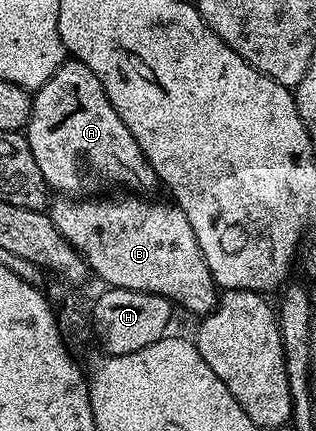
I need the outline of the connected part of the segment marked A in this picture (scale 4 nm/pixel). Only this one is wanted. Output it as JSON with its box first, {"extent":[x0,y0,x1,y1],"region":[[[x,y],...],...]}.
{"extent":[25,58,160,197],"region":[[[68,58],[34,92],[31,101],[29,121],[25,128],[27,144],[33,153],[33,161],[37,161],[37,169],[41,169],[41,177],[46,181],[52,192],[63,197],[95,197],[106,187],[115,187],[120,183],[128,187],[131,193],[151,193],[154,187],[160,186],[159,178],[155,176],[155,170],[149,165],[149,161],[143,156],[143,151],[137,145],[133,133],[117,117],[109,97],[103,92],[101,81],[85,64],[77,58]]]}

